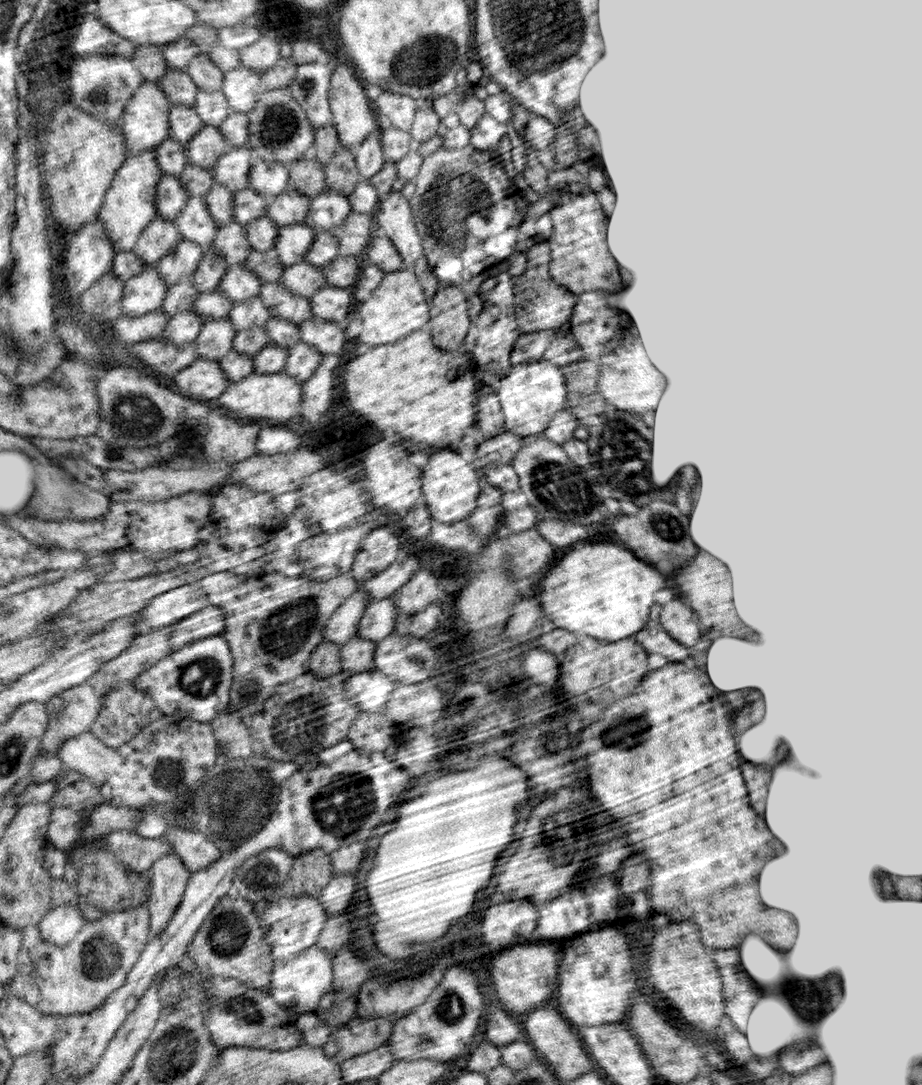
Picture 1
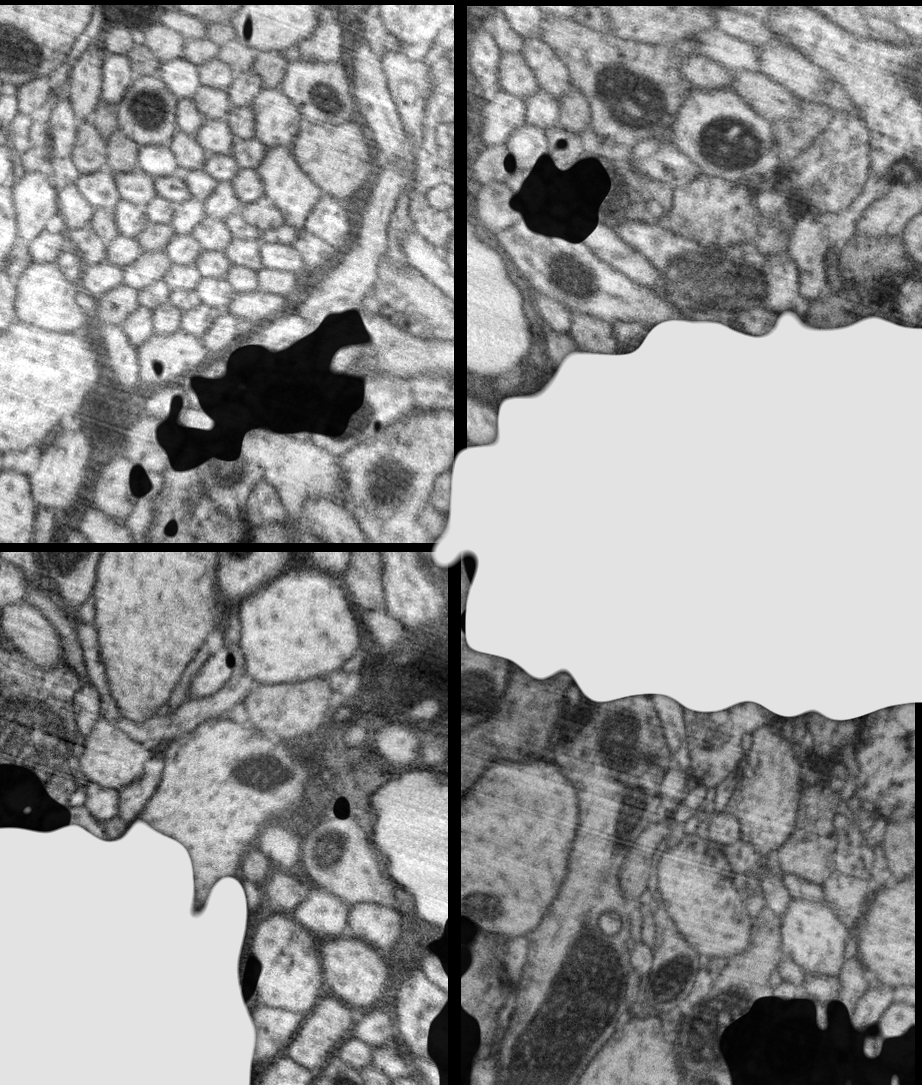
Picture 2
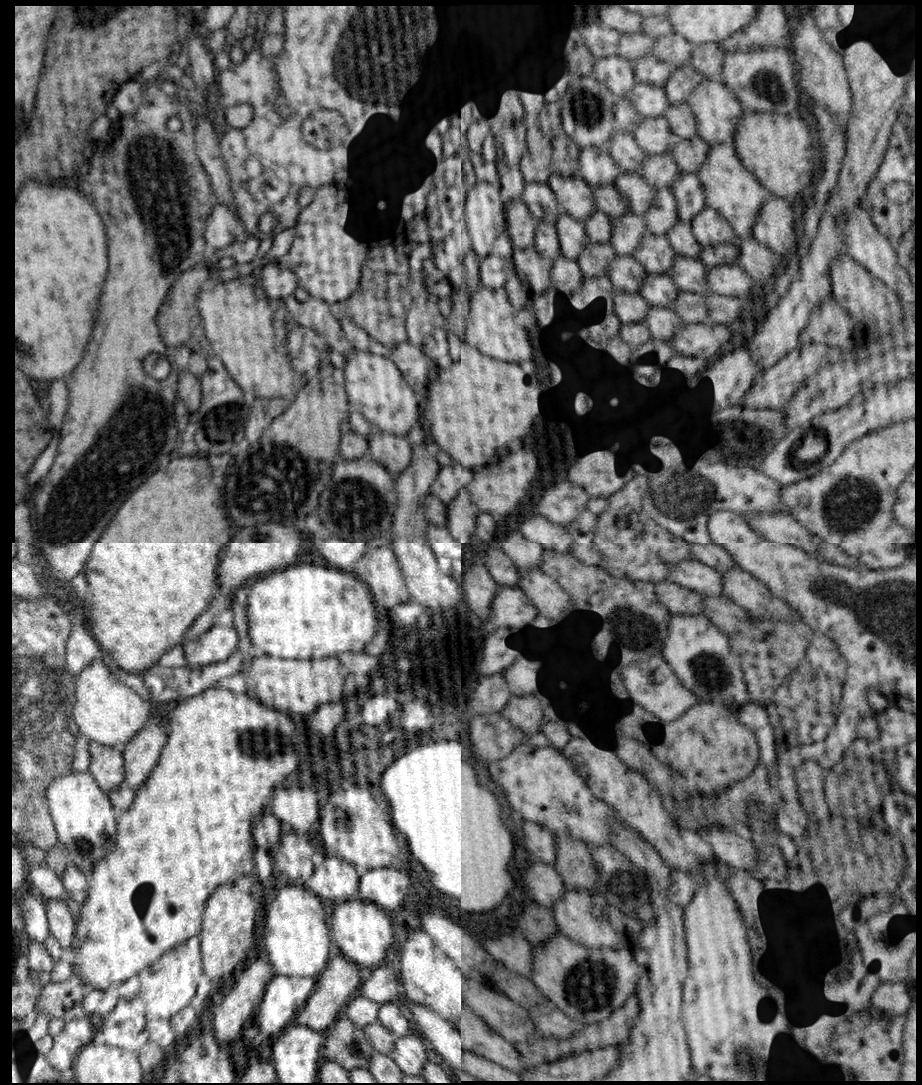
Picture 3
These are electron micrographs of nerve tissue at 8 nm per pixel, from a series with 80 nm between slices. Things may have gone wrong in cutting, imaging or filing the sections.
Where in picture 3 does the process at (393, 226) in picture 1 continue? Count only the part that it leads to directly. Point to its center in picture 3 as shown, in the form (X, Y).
(484, 216)

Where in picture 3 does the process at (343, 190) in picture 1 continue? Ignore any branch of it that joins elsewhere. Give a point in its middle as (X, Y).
(536, 163)

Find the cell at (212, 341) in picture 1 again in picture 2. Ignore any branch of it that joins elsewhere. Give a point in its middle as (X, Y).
(215, 291)

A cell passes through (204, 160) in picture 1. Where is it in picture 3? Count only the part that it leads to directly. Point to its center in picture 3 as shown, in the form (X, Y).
(653, 136)

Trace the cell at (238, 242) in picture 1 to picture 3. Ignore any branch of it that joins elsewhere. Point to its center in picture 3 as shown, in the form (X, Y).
(628, 232)

